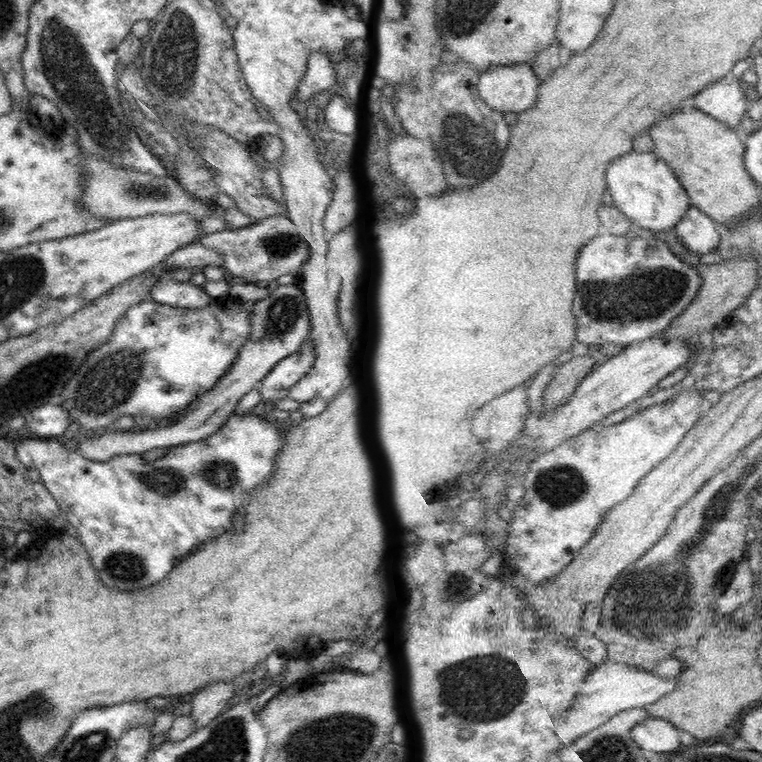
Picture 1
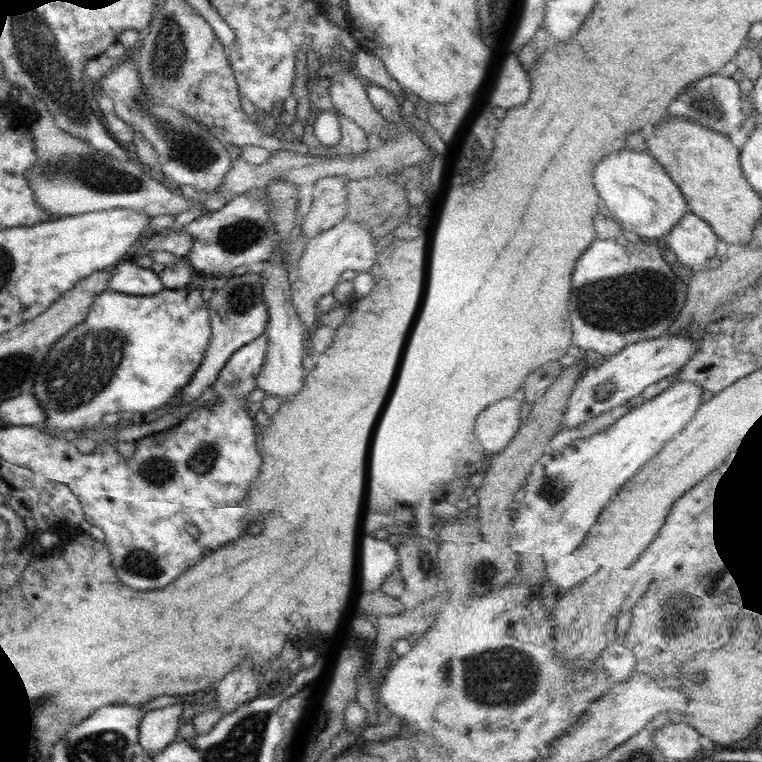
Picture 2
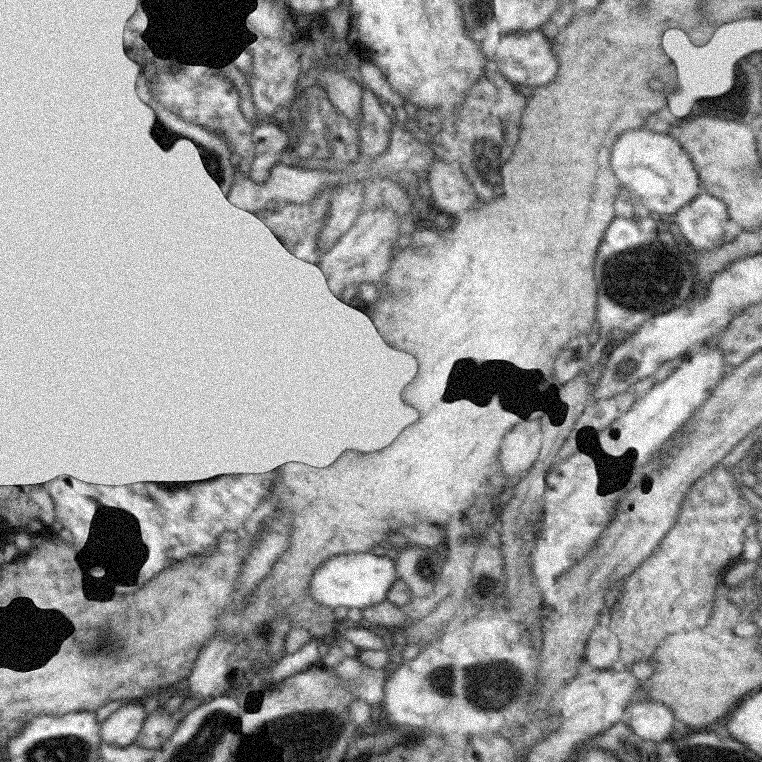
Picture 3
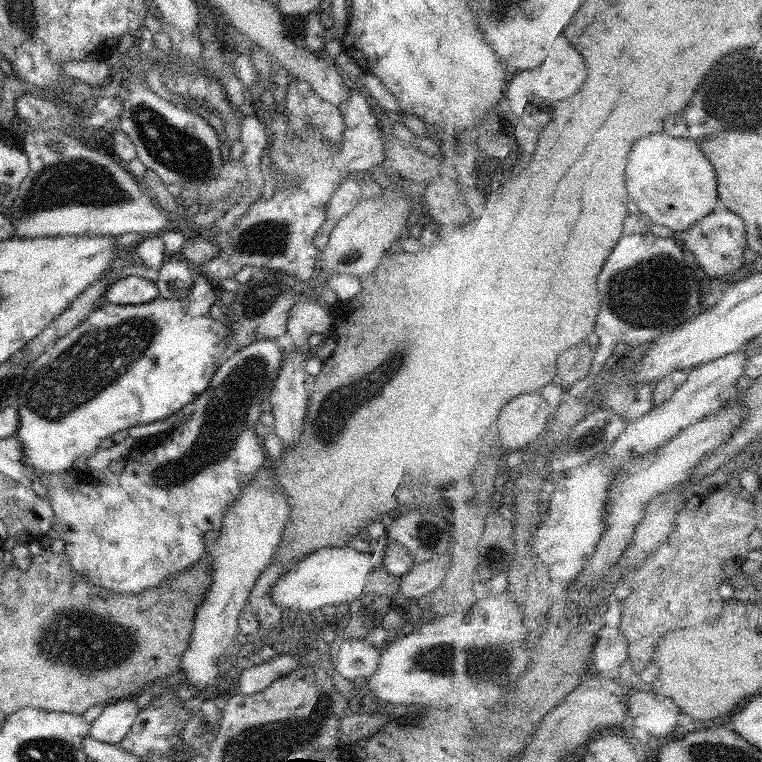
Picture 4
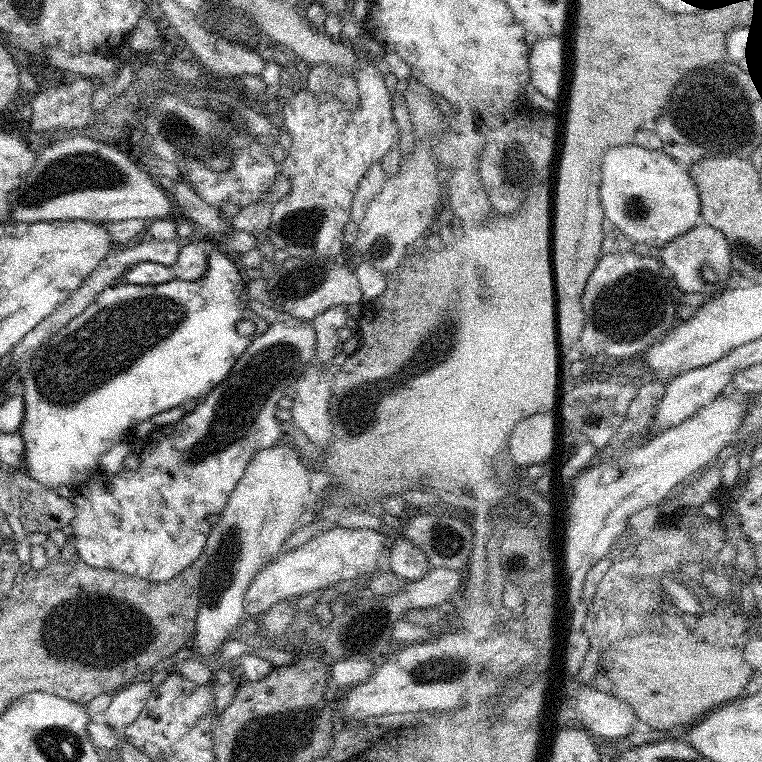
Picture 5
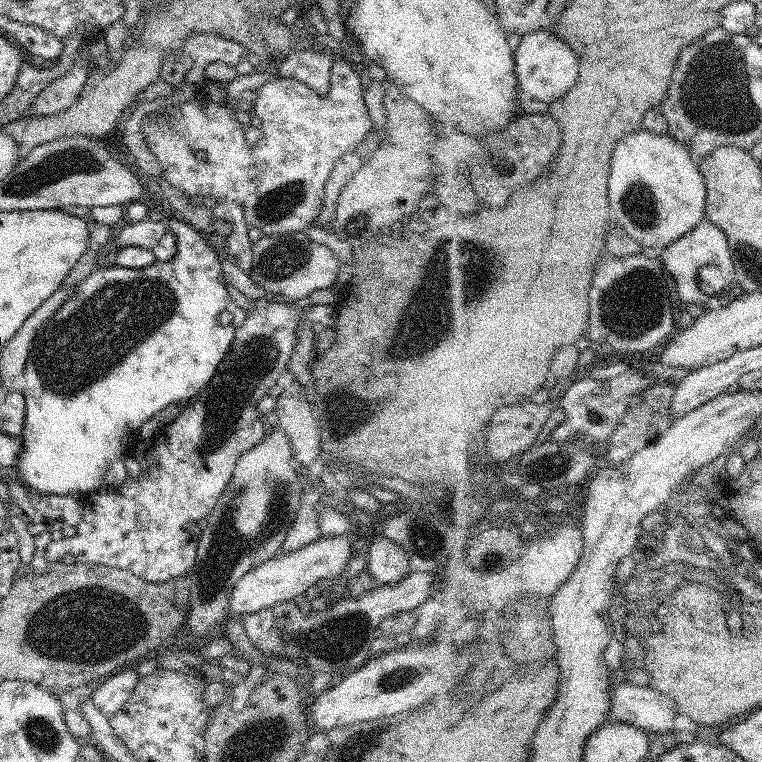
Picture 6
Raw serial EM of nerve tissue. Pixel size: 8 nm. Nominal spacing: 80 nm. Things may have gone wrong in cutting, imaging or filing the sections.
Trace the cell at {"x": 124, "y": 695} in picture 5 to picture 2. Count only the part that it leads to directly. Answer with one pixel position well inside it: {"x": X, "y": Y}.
{"x": 158, "y": 727}

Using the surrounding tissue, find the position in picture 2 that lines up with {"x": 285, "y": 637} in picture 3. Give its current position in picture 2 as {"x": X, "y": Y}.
{"x": 318, "y": 636}

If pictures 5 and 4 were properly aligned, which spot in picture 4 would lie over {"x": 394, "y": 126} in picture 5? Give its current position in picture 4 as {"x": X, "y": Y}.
{"x": 375, "y": 145}

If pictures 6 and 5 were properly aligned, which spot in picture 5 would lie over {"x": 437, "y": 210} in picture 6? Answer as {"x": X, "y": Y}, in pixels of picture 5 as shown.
{"x": 454, "y": 225}

